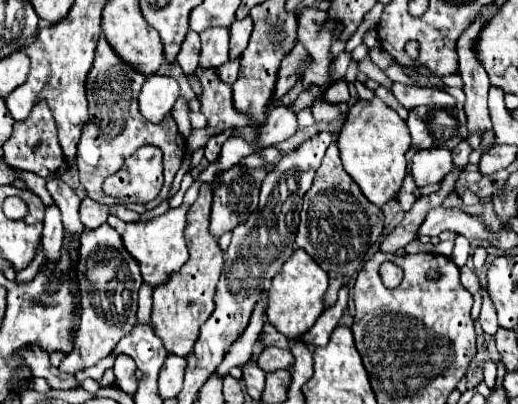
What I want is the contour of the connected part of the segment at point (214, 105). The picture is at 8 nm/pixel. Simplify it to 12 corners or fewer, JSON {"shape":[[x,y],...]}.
{"shape":[[196,70],[202,84],[202,114],[208,138],[188,138],[188,152],[210,136],[240,134],[250,118],[232,106],[232,86],[216,70]]}

